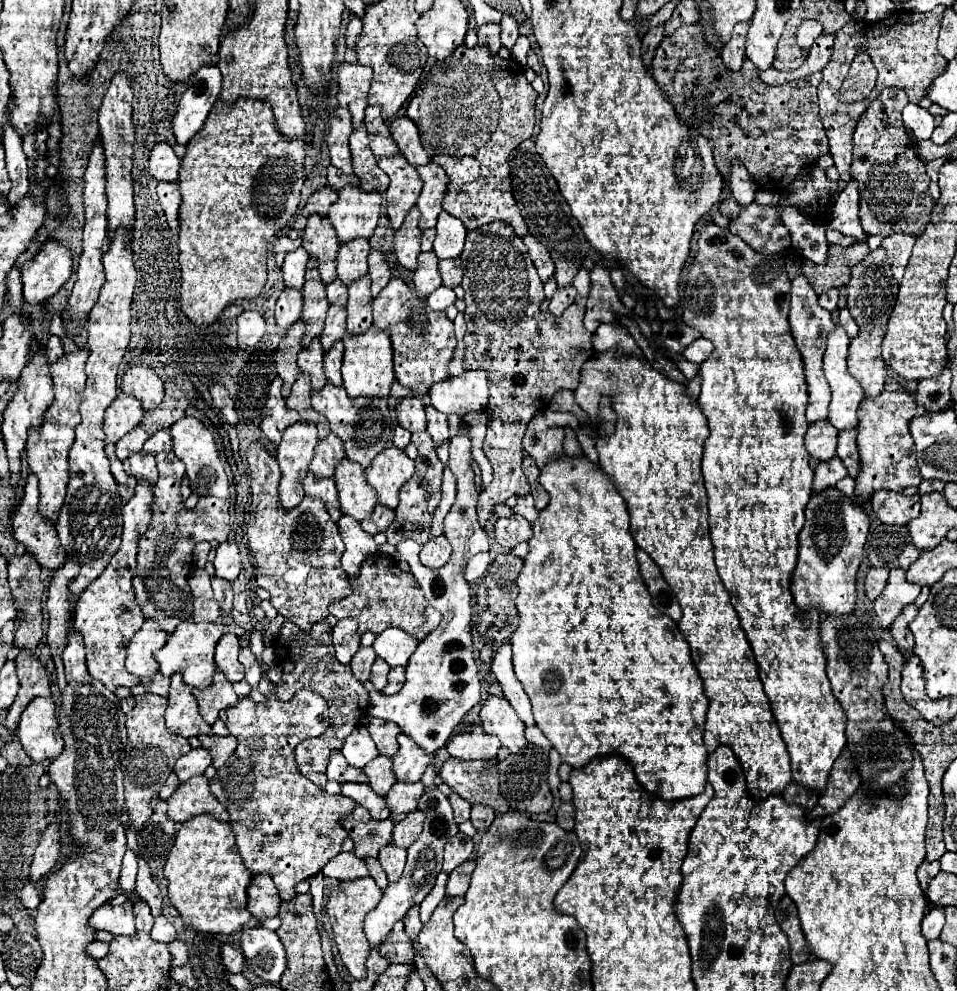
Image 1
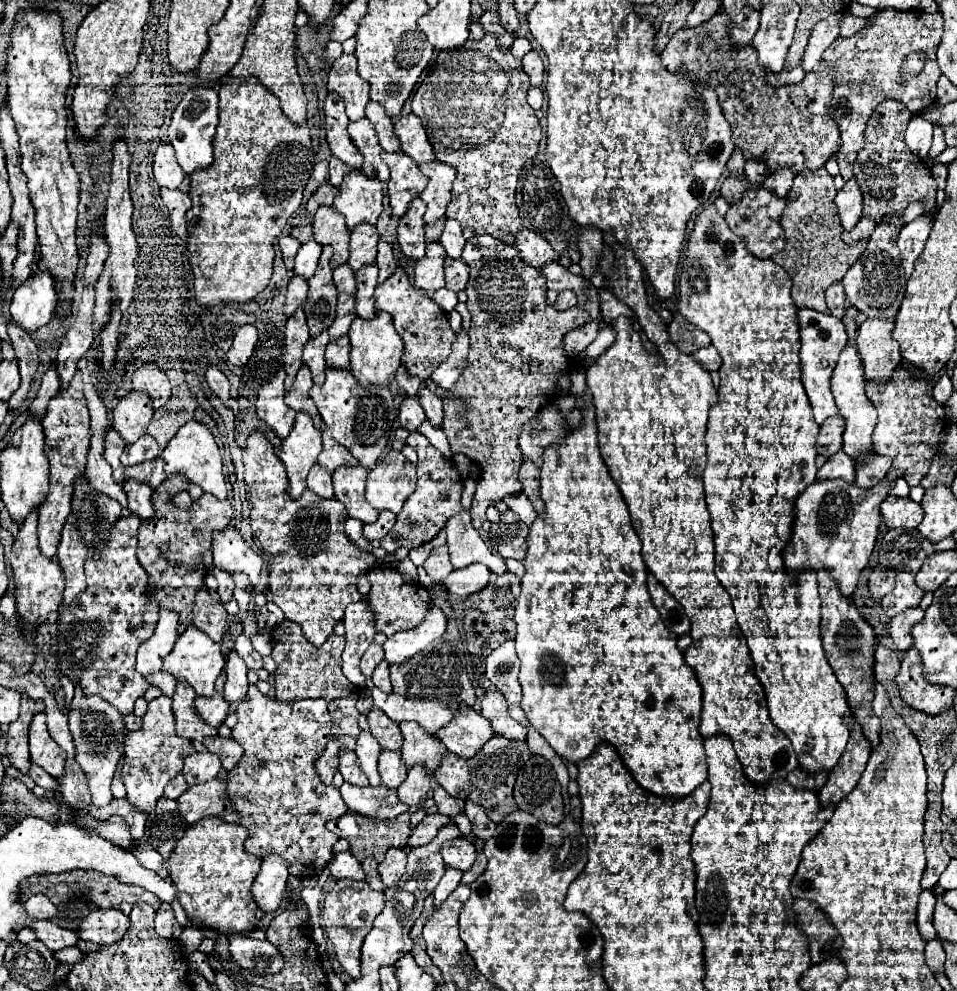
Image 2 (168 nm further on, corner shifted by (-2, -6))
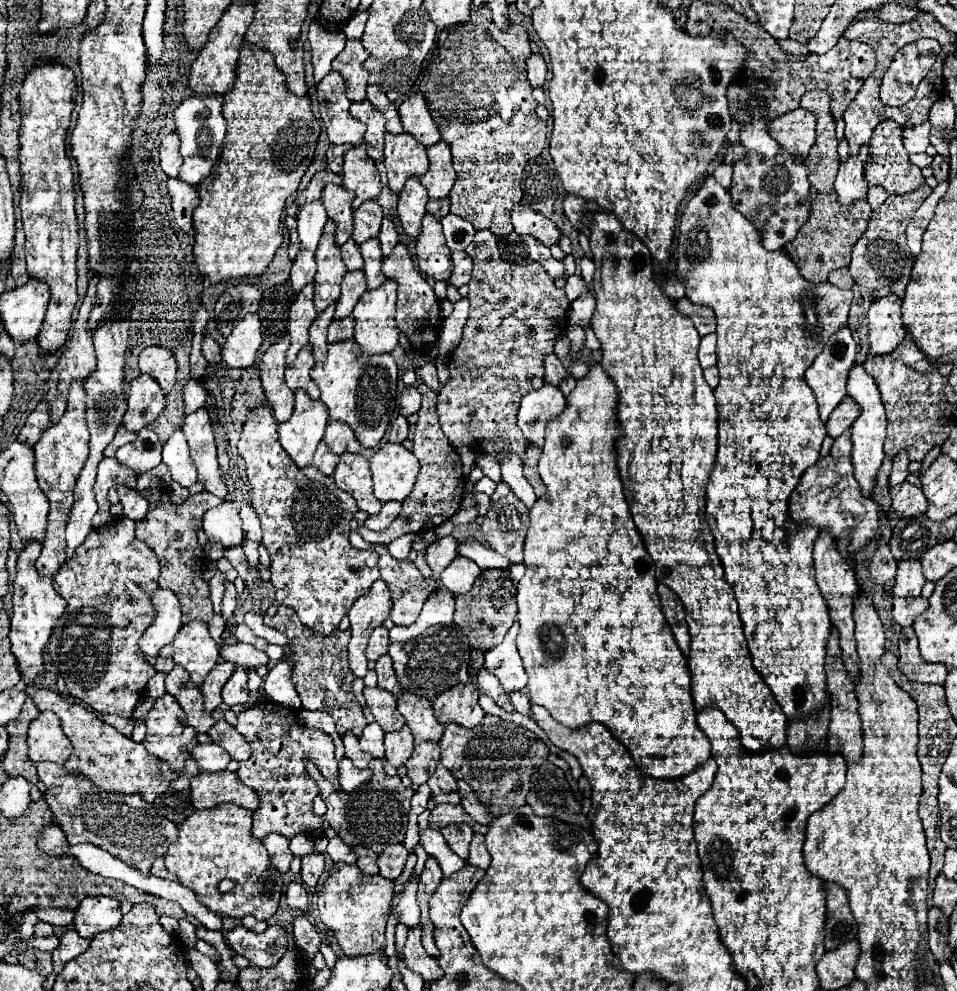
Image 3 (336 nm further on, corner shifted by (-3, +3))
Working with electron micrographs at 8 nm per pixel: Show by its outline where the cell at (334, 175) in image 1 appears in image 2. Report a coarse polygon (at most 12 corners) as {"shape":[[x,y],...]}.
{"shape":[[339,159],[329,161],[331,185],[339,187],[349,167]]}

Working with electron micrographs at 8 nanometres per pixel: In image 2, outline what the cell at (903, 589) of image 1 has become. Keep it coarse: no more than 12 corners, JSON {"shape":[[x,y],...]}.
{"shape":[[897,573],[897,585],[881,599],[887,617],[919,607],[923,591],[915,575]]}

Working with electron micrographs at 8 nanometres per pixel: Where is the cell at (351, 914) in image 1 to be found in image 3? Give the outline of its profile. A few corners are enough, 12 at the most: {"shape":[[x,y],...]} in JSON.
{"shape":[[336,862],[318,890],[346,956],[386,946],[394,882]]}

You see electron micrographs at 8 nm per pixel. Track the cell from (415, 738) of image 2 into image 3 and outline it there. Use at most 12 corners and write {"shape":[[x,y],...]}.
{"shape":[[400,690],[398,710],[416,744],[440,740],[430,700]]}

